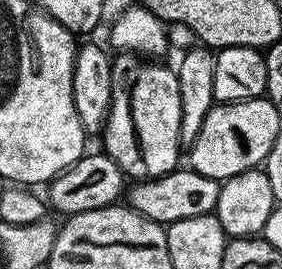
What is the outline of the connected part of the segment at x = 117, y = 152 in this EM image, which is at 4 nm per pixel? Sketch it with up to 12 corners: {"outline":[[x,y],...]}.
{"outline":[[112,63],[102,149],[132,179],[181,164],[176,70]]}

